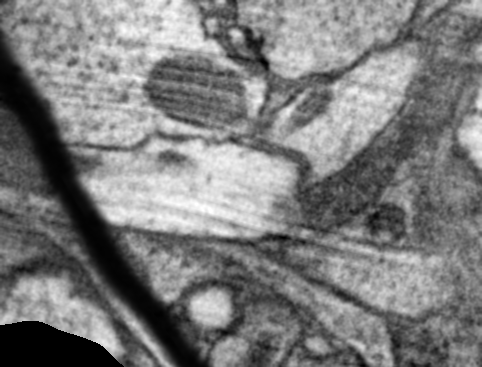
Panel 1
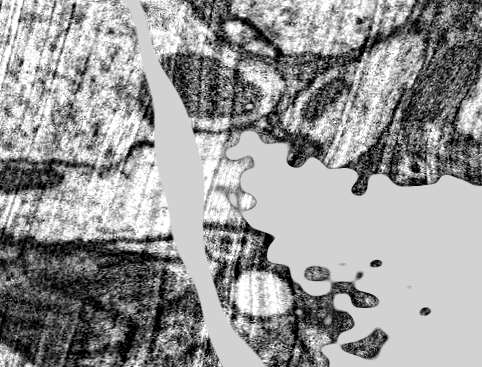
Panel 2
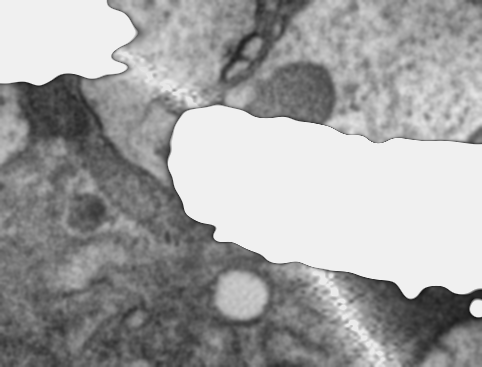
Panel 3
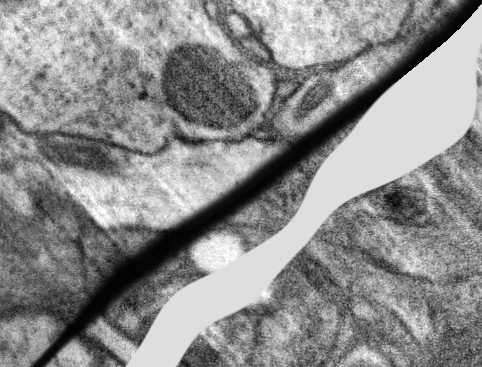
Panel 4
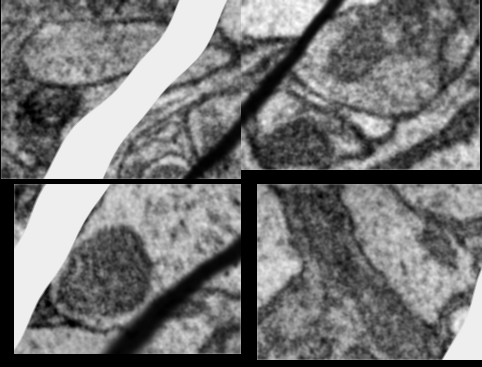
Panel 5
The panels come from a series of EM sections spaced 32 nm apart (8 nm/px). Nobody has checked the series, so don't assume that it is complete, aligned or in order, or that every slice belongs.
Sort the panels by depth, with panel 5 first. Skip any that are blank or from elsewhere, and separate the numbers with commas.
5, 1, 4, 3, 2

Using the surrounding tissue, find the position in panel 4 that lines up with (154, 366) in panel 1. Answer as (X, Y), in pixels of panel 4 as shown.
(117, 364)

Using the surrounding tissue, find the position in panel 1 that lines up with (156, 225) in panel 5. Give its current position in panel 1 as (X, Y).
(132, 59)

